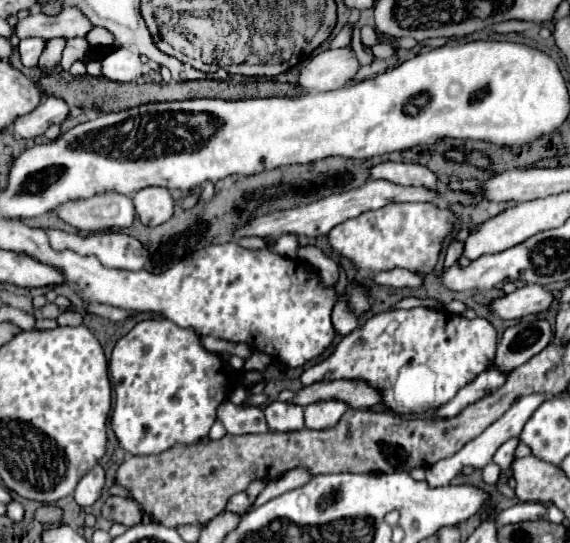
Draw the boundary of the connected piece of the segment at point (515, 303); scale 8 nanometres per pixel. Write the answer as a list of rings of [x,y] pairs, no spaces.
[[[526,284],[516,292],[492,302],[492,310],[504,320],[518,320],[530,314],[544,314],[550,310],[554,296],[538,284]]]

